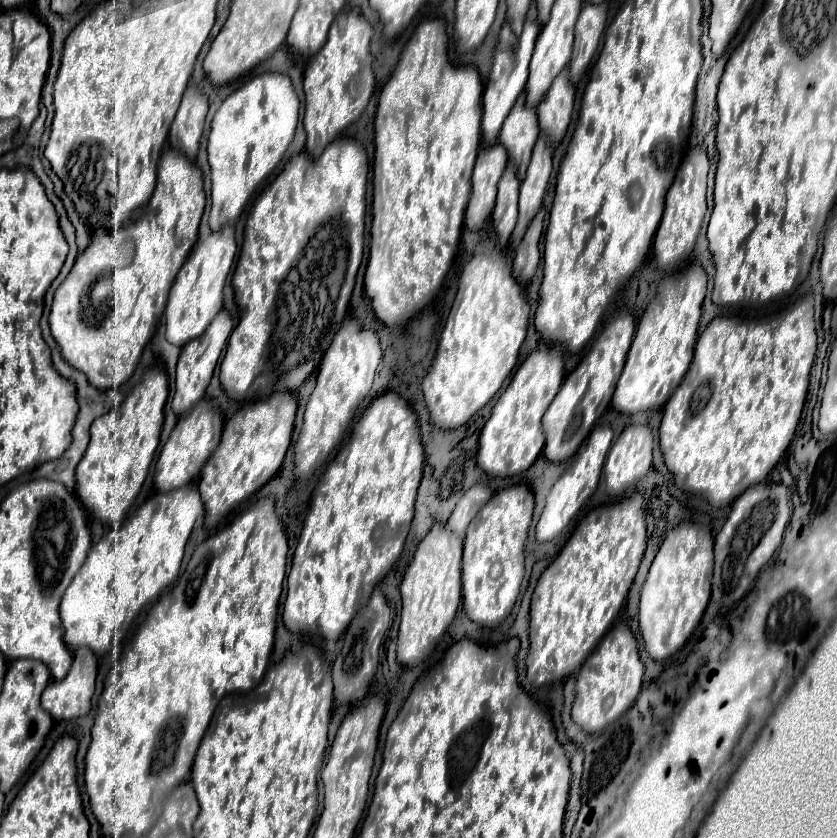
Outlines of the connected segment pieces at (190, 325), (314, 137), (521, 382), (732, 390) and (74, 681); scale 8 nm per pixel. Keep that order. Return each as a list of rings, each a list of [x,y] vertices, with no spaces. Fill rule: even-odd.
[[[226,225],[218,233],[212,233],[206,241],[200,241],[194,245],[194,249],[188,255],[188,261],[182,265],[168,297],[166,305],[166,339],[174,345],[184,345],[210,325],[210,321],[218,315],[218,311],[224,305],[222,289],[226,283],[226,277],[230,273],[232,261],[236,255],[236,237],[234,227]]]
[[[360,13],[344,15],[344,21],[330,29],[326,45],[310,59],[304,73],[306,115],[304,129],[308,133],[306,151],[316,159],[326,145],[338,137],[366,109],[374,91],[374,71],[370,55],[372,27]]]
[[[556,345],[540,347],[518,367],[510,385],[492,407],[492,415],[480,433],[478,467],[492,477],[512,477],[526,471],[544,447],[542,415],[556,397],[564,379],[562,351]]]
[[[802,297],[784,317],[770,323],[738,323],[730,317],[716,317],[698,337],[692,365],[680,383],[680,389],[670,397],[664,407],[660,425],[660,449],[666,467],[676,477],[678,489],[694,489],[704,493],[712,507],[730,505],[742,491],[766,481],[768,473],[776,467],[786,453],[808,393],[810,367],[816,355],[816,329],[814,329],[814,297]],[[700,385],[710,387],[710,399],[704,407],[694,405],[694,393]]]
[[[88,649],[74,653],[74,663],[64,681],[50,681],[42,693],[42,707],[54,721],[76,719],[92,709],[96,683],[96,657]]]

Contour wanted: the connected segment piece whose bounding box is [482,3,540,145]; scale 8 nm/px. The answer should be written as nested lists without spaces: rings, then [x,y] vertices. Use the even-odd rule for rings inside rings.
[[[532,3],[526,23],[524,23],[524,31],[520,37],[516,37],[510,29],[508,23],[504,23],[500,35],[498,35],[498,45],[496,45],[496,53],[494,53],[494,65],[492,65],[492,73],[484,91],[484,115],[482,115],[482,139],[484,145],[494,145],[498,141],[498,133],[502,129],[502,123],[506,119],[506,115],[510,113],[510,109],[514,107],[516,99],[520,97],[520,93],[526,87],[526,79],[528,79],[528,65],[532,59],[532,49],[536,43],[536,37],[540,33],[540,25],[536,23],[536,7]]]

